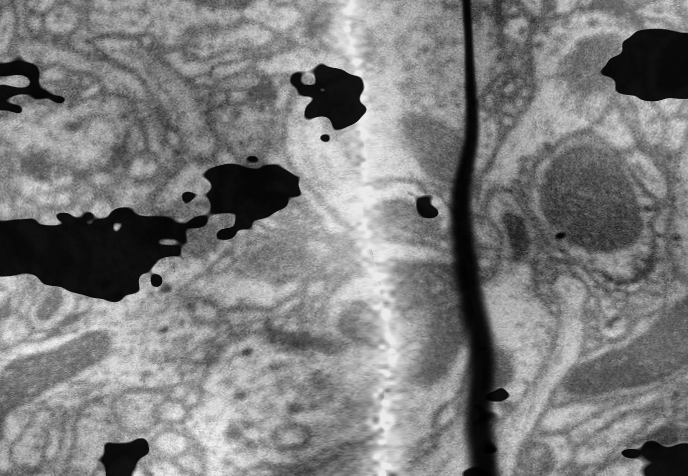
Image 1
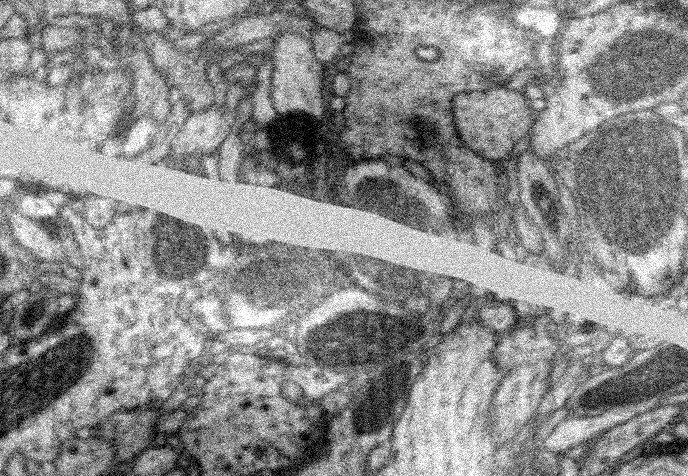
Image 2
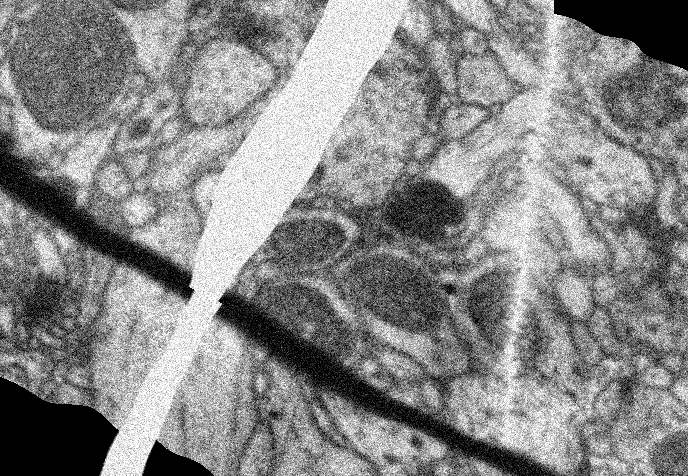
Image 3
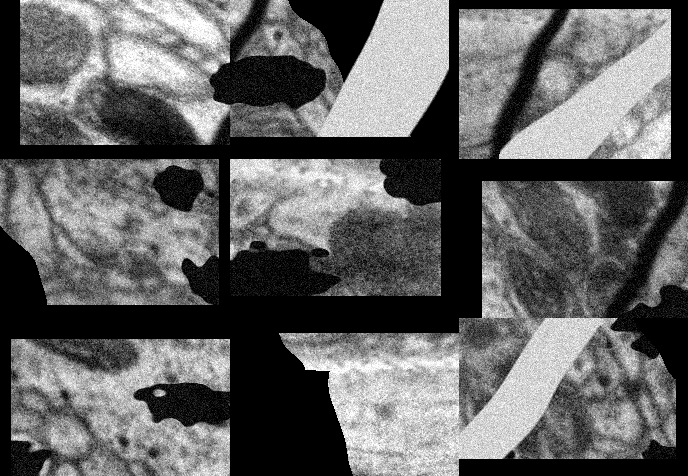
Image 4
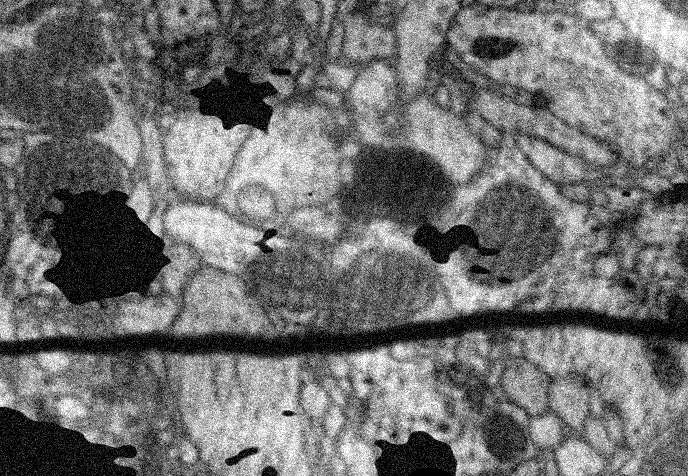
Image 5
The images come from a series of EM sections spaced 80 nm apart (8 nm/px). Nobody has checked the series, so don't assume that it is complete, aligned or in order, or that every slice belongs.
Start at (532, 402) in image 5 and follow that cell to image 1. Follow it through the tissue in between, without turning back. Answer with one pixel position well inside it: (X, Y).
(136, 409)

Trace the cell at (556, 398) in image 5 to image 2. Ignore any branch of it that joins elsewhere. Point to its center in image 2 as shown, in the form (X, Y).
(83, 462)

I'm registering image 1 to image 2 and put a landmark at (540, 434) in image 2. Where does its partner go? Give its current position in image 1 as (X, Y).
(541, 407)

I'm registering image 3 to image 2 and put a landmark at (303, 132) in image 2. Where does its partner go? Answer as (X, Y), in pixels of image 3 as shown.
(417, 206)

